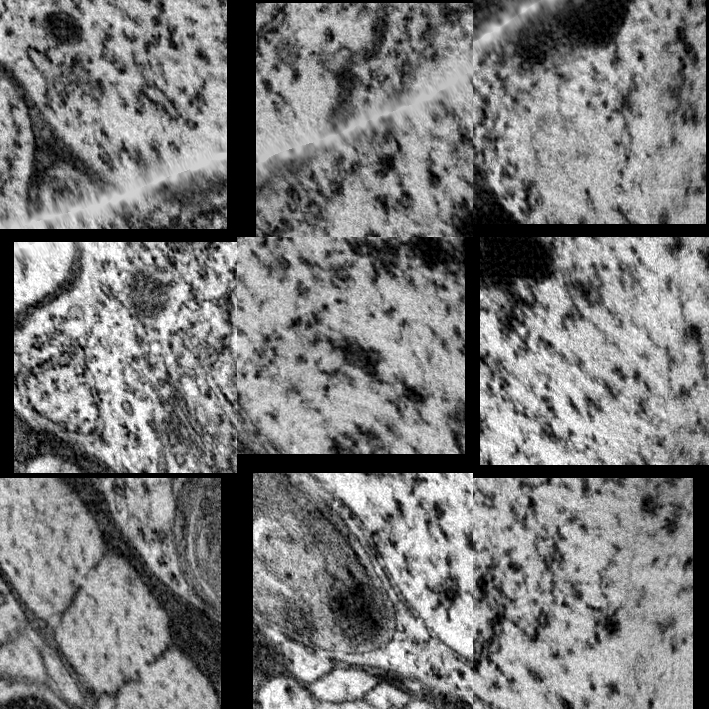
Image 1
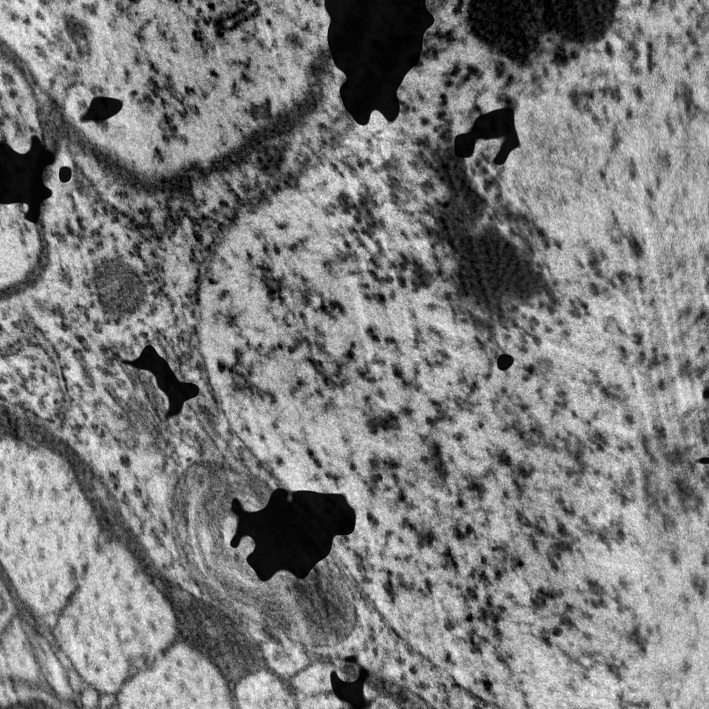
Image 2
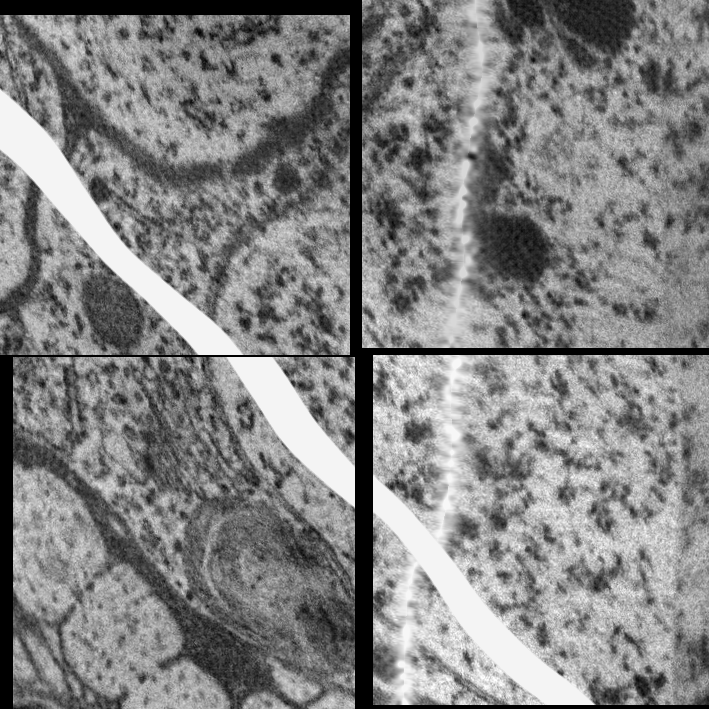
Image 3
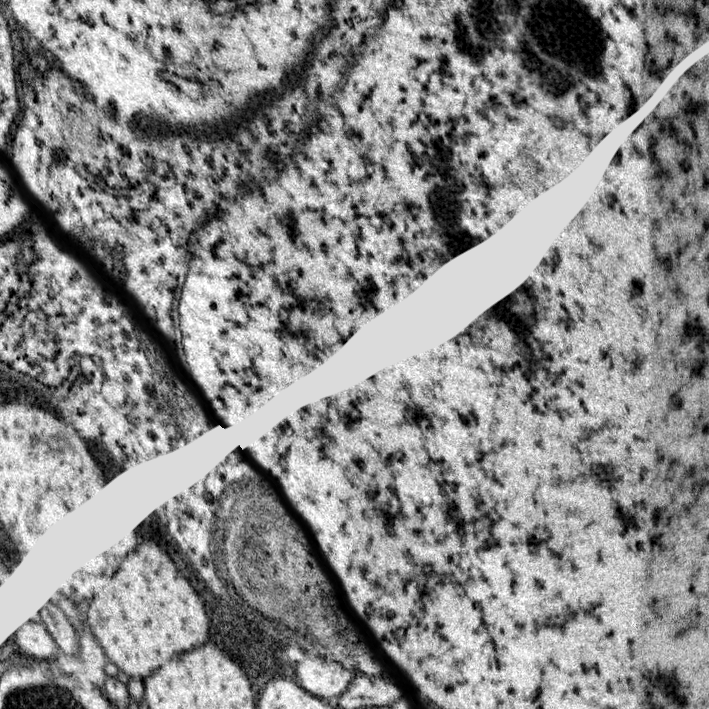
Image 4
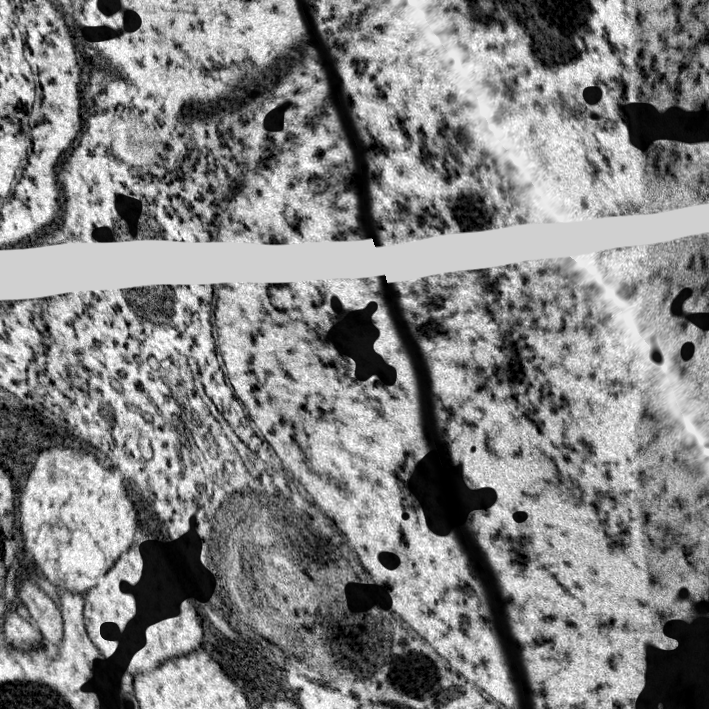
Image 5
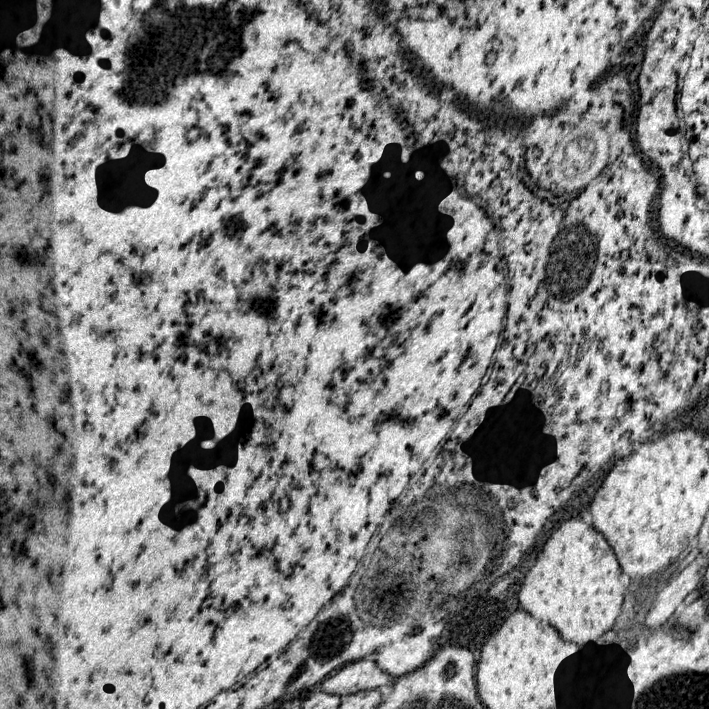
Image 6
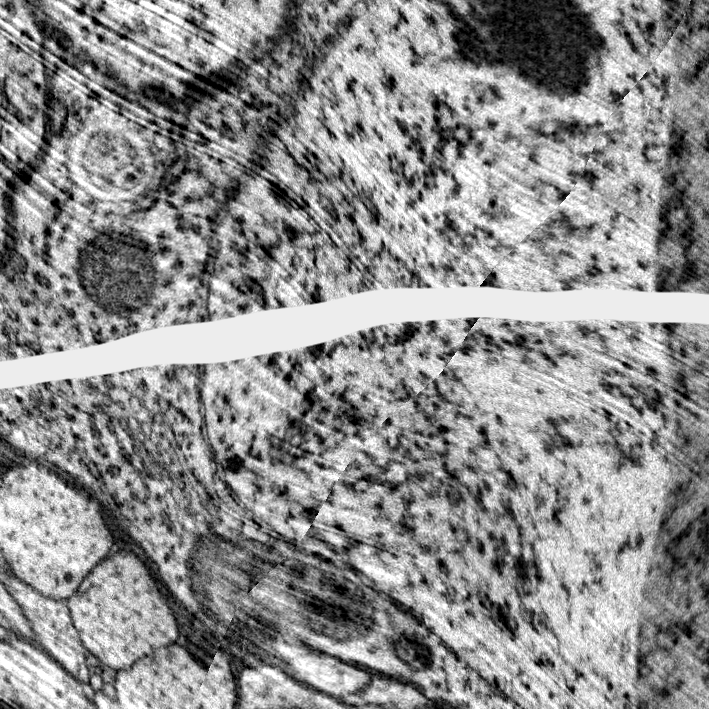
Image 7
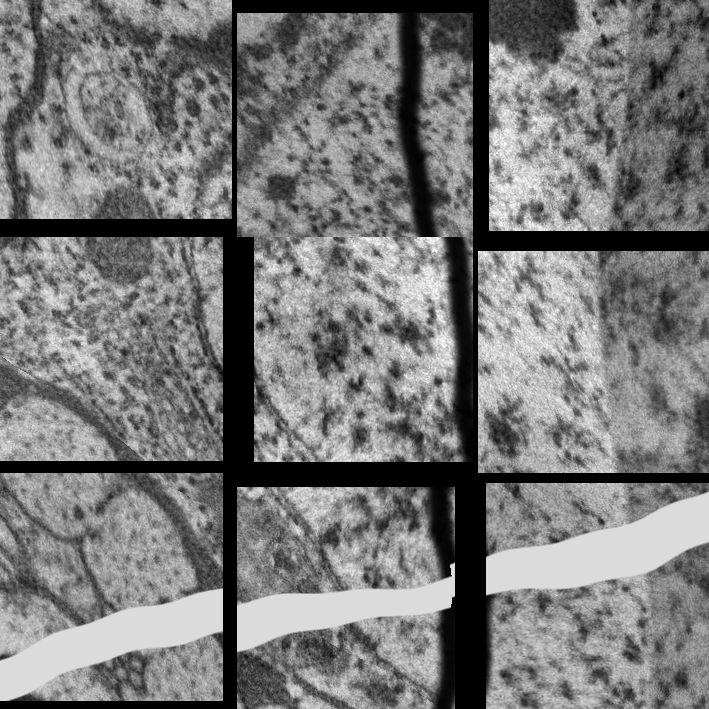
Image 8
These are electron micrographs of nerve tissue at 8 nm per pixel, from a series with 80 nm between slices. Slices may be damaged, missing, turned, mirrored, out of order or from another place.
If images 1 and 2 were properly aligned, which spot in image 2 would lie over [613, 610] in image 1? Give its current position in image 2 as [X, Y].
[640, 623]

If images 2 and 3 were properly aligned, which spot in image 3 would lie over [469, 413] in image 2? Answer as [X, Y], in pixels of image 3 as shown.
[503, 398]

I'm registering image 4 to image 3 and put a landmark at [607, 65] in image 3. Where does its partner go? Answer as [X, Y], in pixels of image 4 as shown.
[582, 89]

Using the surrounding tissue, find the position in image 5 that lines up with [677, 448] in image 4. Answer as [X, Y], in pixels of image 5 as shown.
[660, 479]

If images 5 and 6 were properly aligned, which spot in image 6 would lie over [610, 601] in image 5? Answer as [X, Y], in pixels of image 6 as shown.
[104, 562]

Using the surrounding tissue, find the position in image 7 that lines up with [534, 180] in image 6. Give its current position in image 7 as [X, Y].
[168, 175]

